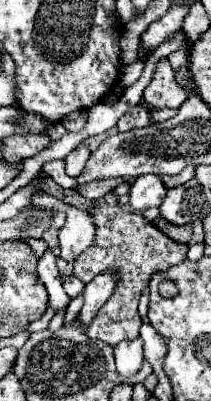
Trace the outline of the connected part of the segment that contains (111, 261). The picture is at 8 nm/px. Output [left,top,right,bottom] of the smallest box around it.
[73,194,189,346]

